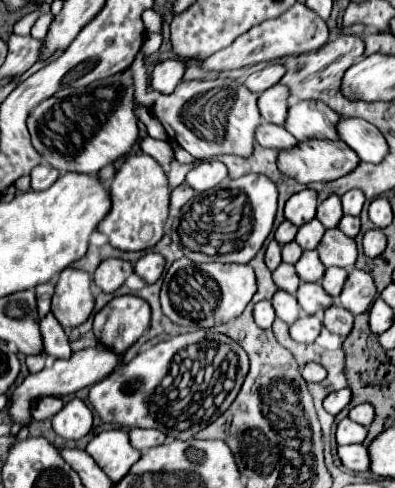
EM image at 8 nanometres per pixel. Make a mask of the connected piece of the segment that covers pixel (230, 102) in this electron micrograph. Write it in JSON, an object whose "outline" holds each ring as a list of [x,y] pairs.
{"outline":[[[139,51],[131,65],[135,98],[147,106],[153,116],[163,124],[169,140],[185,148],[197,160],[209,160],[219,154],[251,156],[255,144],[255,128],[263,122],[257,110],[257,94],[251,94],[241,80],[215,78],[181,82],[175,92],[163,94],[147,91],[148,84],[140,82],[140,75],[147,75],[144,56]]]}

